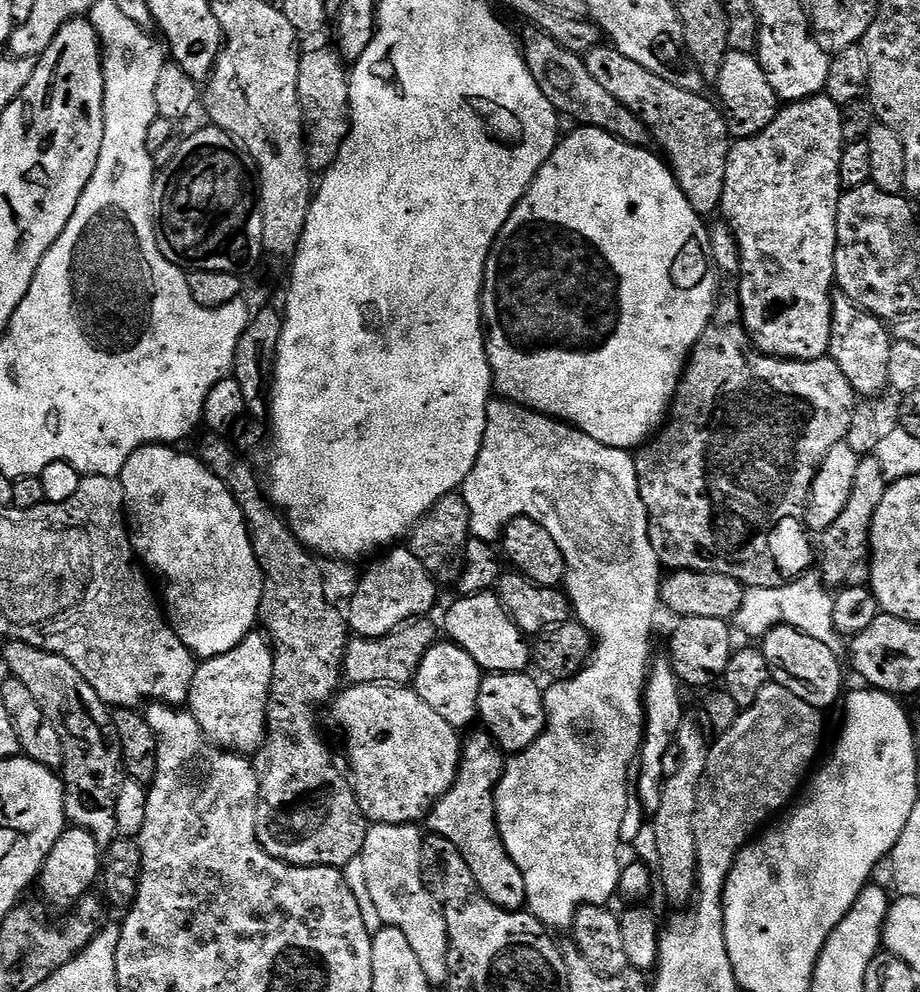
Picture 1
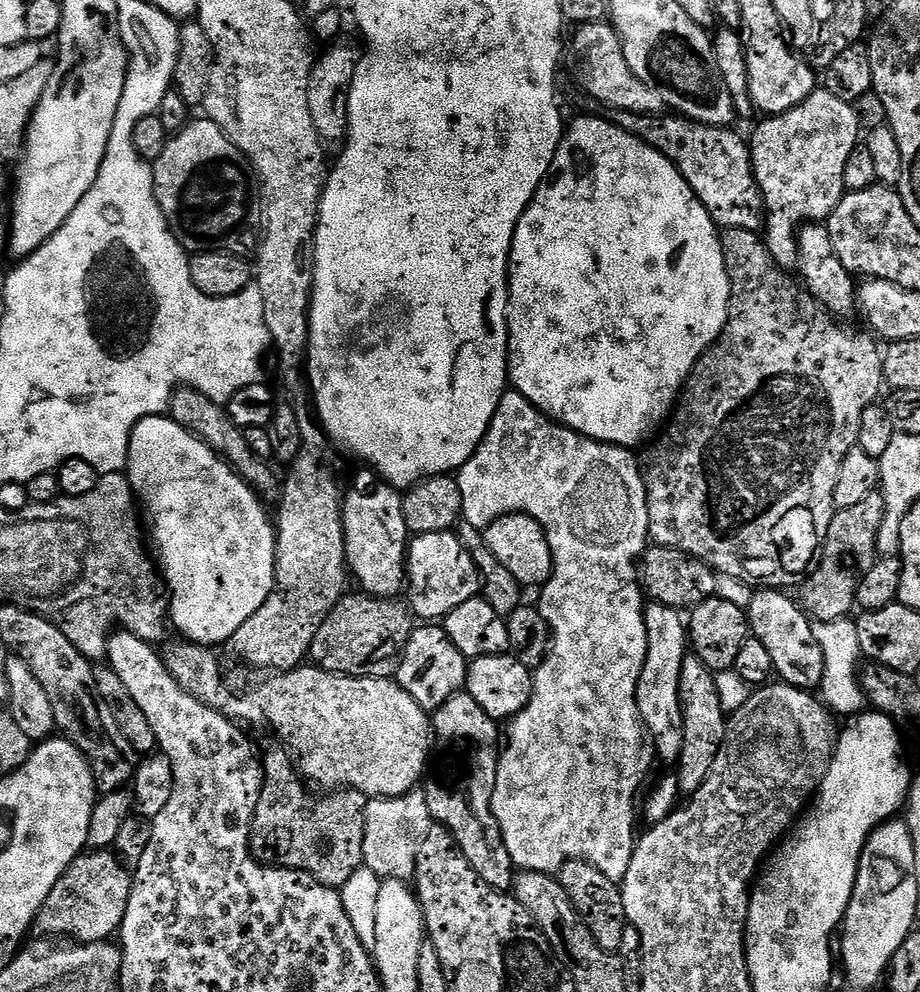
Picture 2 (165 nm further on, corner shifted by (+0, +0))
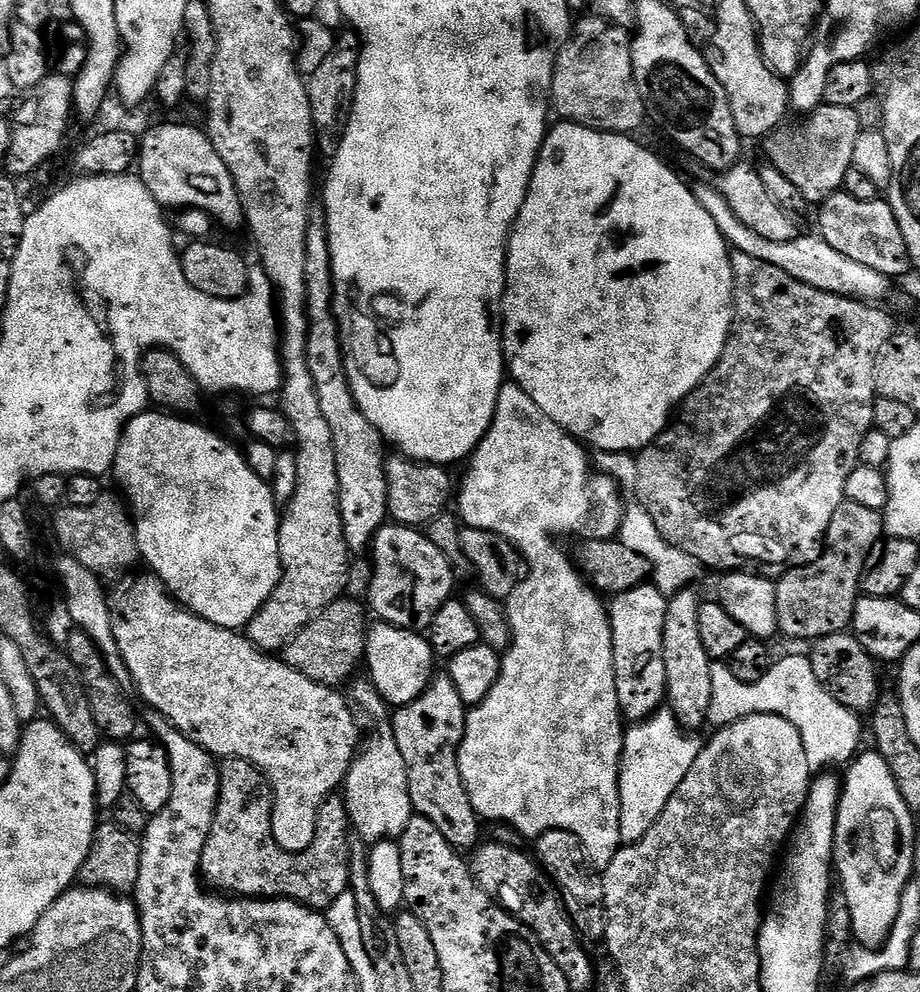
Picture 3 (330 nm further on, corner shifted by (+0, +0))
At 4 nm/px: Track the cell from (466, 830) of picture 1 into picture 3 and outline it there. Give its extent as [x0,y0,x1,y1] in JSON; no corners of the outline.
[390,674,482,850]

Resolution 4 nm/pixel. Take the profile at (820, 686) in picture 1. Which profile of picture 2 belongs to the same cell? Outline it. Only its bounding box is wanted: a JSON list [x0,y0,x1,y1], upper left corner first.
[748,590,824,690]

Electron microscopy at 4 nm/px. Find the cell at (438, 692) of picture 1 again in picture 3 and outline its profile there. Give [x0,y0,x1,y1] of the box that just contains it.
[364,622,438,709]

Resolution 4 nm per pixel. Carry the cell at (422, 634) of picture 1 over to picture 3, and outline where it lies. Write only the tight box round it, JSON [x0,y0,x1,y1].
[282,599,370,686]

